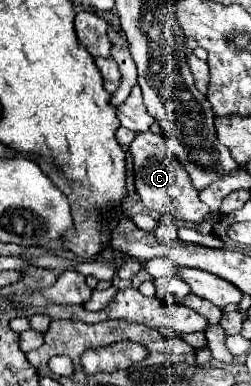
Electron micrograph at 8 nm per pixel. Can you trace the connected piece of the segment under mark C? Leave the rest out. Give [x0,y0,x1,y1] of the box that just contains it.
[129,133,209,225]

